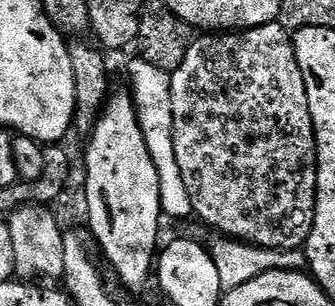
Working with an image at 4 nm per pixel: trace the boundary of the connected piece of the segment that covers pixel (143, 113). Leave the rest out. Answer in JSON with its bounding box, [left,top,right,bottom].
[127,57,194,219]

